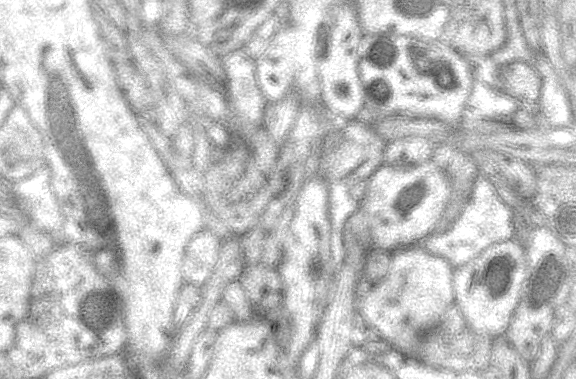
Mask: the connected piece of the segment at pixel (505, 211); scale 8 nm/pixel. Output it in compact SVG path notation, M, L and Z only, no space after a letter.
M480 174L469 204L453 226L446 232L433 233L415 245L422 246L432 255L445 258L456 269L475 259L490 245L513 238L513 211L500 199L493 183Z

